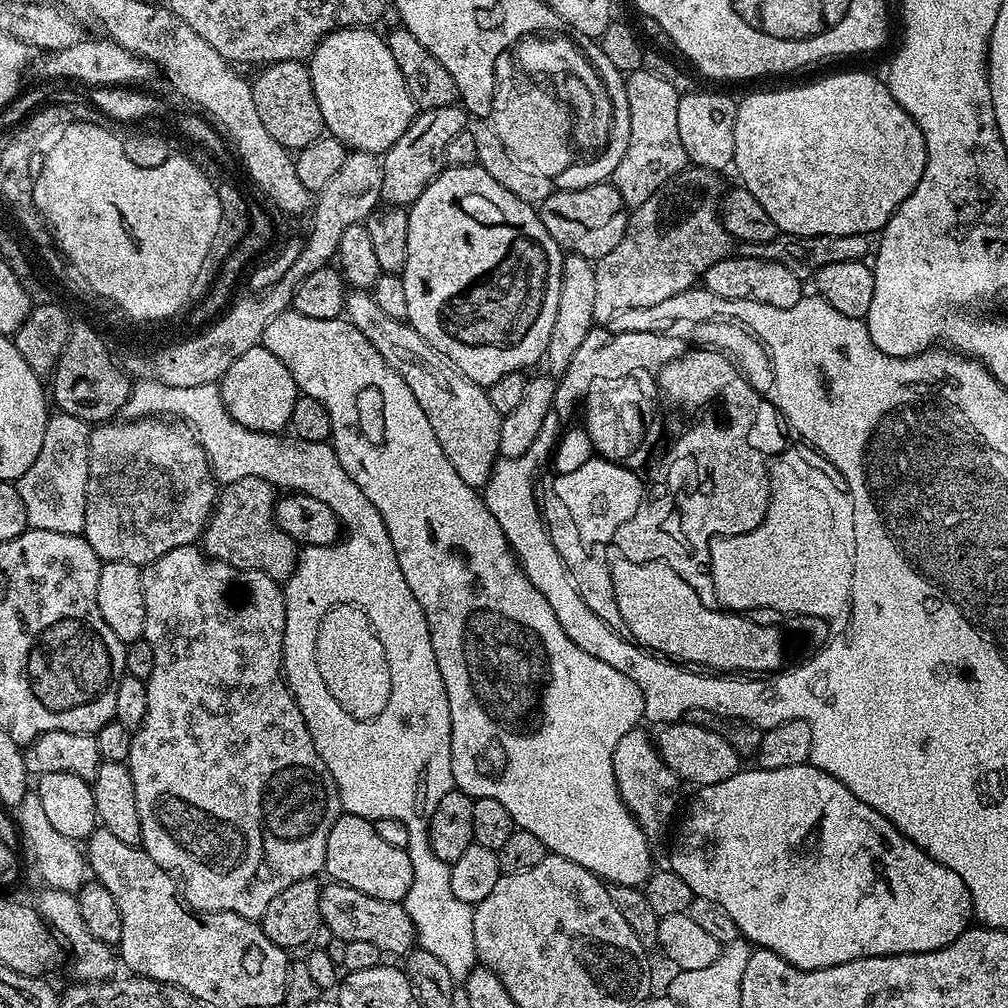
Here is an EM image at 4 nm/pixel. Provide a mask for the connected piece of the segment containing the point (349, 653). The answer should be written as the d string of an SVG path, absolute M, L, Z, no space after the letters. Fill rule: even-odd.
M137 379L133 383L132 393L126 402L123 415L130 420L175 418L177 421L183 422L191 429L196 439L200 441L200 445L203 446L212 467L212 475L221 485L233 484L238 478L246 478L247 476L262 478L266 482L270 482L273 488L277 490L287 490L289 493L305 492L310 498L318 498L318 502L326 502L326 506L330 506L330 510L334 510L334 514L340 520L342 529L340 539L336 543L326 546L305 547L299 553L294 574L283 585L284 605L286 606L286 630L282 634L284 681L288 683L288 688L292 691L292 697L298 706L298 710L302 710L302 718L310 730L310 738L314 742L314 750L318 750L318 758L322 758L322 762L326 762L326 770L330 770L330 778L334 778L334 782L338 786L341 809L349 816L361 816L373 822L382 818L394 818L398 822L402 822L402 826L406 826L406 834L410 834L410 842L406 851L412 867L412 881L410 882L410 890L402 901L404 909L406 914L410 914L410 922L416 928L419 947L430 954L434 954L434 958L438 958L438 962L442 962L442 966L446 966L446 970L450 970L450 974L457 982L463 982L478 964L476 947L474 946L473 905L454 898L454 894L450 890L452 869L449 864L442 862L442 858L438 858L438 854L434 854L434 850L430 850L430 842L428 841L430 814L434 814L434 806L438 806L438 802L442 802L442 797L447 792L453 791L454 788L452 783L452 755L450 754L450 738L452 737L450 702L446 694L446 686L442 682L442 673L438 670L438 658L434 658L434 646L430 646L430 630L426 622L426 614L422 614L422 606L418 606L418 598L414 598L410 586L406 586L406 578L402 578L402 566L398 566L398 558L394 554L394 542L390 542L390 534L386 530L386 522L382 522L382 514L378 514L378 510L374 510L374 502L370 502L370 498L366 498L366 494L362 494L362 490L358 490L354 478L350 478L350 474L346 474L346 470L342 470L342 462L338 462L338 454L333 450L331 443L305 444L295 438L283 440L285 437L280 434L255 432L249 428L244 428L238 422L234 422L234 418L230 418L226 406L222 402L219 383L181 387L166 386L152 380Z

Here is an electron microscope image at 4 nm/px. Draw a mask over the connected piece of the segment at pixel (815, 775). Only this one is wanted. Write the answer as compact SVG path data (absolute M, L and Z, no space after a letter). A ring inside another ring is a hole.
M811 762L799 764L798 766L790 766L786 770L766 770L759 766L752 766L749 772L747 770L735 772L730 778L726 778L726 782L703 785L697 792L700 793L697 794L696 801L689 806L688 817L685 818L684 825L681 826L680 833L677 834L676 841L672 844L671 871L676 872L678 878L682 878L682 882L686 882L686 886L690 886L693 896L710 898L710 902L718 902L718 906L725 908L726 914L730 914L730 918L734 918L734 922L740 931L740 936L747 940L749 944L756 948L765 948L774 954L778 954L783 960L790 962L796 968L801 968L809 972L815 968L829 968L835 964L845 964L851 960L861 960L867 956L909 956L911 952L933 952L950 942L954 942L954 938L958 938L973 923L974 901L972 895L966 886L966 882L962 882L962 878L958 878L958 874L954 874L954 870L942 866L937 860L926 855L913 840L903 836L890 821L882 818L882 814L878 814L878 810L874 810L870 806L866 806L866 802L854 798L854 794L850 794L850 790L846 790L846 786L842 786L842 782L838 782L838 778L834 778L830 774L818 770Z

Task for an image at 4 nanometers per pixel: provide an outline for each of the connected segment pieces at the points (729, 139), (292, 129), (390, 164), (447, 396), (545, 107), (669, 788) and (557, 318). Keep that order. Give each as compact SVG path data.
M684 92L678 102L678 138L686 150L689 161L695 167L709 168L711 172L723 173L723 168L731 169L734 164L734 122L736 121L735 99L720 92Z
M277 60L274 64L261 67L256 80L251 81L254 106L262 126L270 130L274 138L286 149L299 150L320 139L325 131L322 110L318 110L318 98L314 98L314 82L310 70L303 60Z
M459 103L423 109L412 120L406 134L402 134L402 138L398 138L398 142L394 142L394 146L383 153L381 194L385 205L411 206L422 194L422 190L426 190L428 183L444 171L446 146L450 146L451 140L469 127L468 116L463 110Z
M352 290L347 293L346 319L368 339L370 346L374 346L378 354L382 354L382 358L386 358L386 362L390 362L390 366L406 382L406 386L410 386L410 394L418 398L418 406L422 406L422 414L426 414L426 419L430 421L430 430L434 430L434 438L438 438L438 446L442 446L442 454L450 458L450 466L454 466L458 478L462 478L466 486L477 490L483 489L488 483L492 467L500 456L500 421L502 419L498 410L491 405L487 391L462 375L441 352L434 350L430 342L426 342L426 338L422 338L422 334L415 332L411 324L386 315L378 306L378 302L374 302L371 291Z
M511 51L498 54L495 59L495 92L488 104L491 112L488 118L511 157L533 172L555 179L569 169L572 160L572 118L556 97L535 82L519 67Z
M637 726L629 730L614 746L614 778L618 786L618 794L622 802L632 812L632 816L640 823L640 829L650 838L660 836L668 828L676 807L680 804L680 777L666 766L666 762L660 757L656 749L653 737L643 732L643 727Z
M565 255L562 262L562 282L558 290L558 314L554 314L554 326L550 329L550 342L544 351L543 365L547 375L559 378L569 369L574 354L586 336L592 332L596 319L594 318L594 274L596 265L591 260Z

